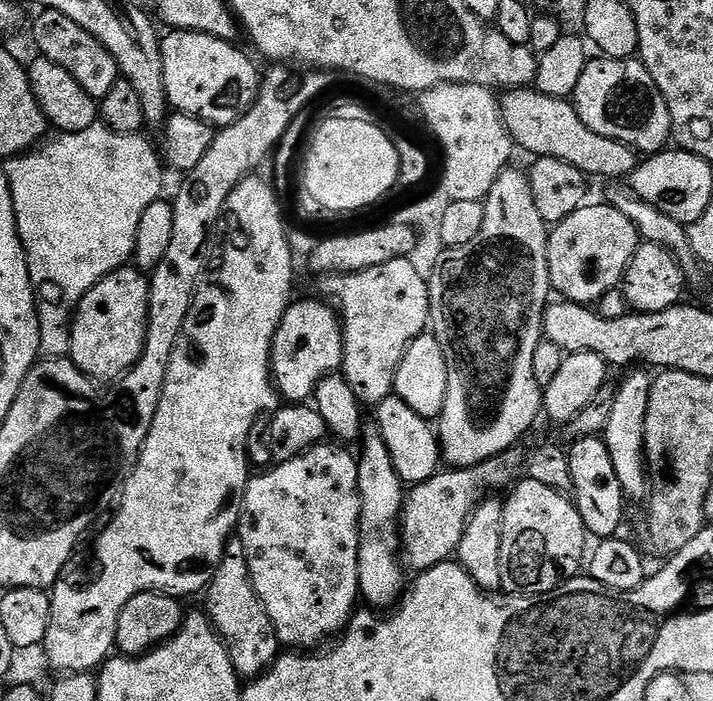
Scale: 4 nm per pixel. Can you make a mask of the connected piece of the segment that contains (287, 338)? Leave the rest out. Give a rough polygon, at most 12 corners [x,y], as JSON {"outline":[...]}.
{"outline":[[320,300],[288,305],[272,339],[272,378],[304,402],[341,371],[344,330]]}

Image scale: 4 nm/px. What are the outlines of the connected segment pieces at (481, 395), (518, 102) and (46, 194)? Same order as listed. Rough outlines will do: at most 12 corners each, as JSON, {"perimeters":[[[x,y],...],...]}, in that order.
{"perimeters":[[[505,170],[474,242],[427,273],[446,360],[445,465],[542,416],[552,288],[528,177]],[[499,97],[517,149],[585,177],[631,177],[636,149],[602,138],[568,100]],[[98,122],[3,165],[40,351],[161,199],[144,134]]]}

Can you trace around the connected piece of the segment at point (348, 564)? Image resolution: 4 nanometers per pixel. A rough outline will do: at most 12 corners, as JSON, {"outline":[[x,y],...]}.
{"outline":[[357,457],[249,479],[238,540],[281,645],[360,595]]}

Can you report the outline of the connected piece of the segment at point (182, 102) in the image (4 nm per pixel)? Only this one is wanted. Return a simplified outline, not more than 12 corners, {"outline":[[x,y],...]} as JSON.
{"outline":[[169,31],[164,89],[179,115],[223,130],[261,73],[234,44]]}

